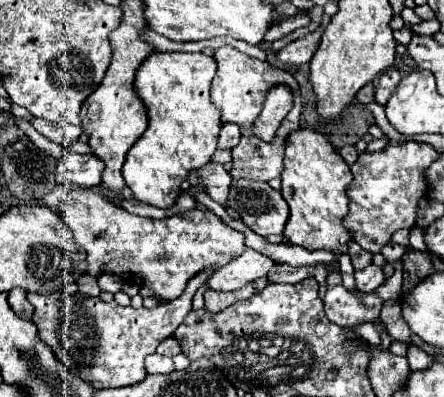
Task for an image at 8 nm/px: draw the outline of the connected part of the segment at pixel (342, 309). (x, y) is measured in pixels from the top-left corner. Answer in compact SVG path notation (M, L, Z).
M344 285L330 287L330 289L326 289L326 295L324 295L324 309L326 309L328 319L334 321L334 323L340 325L340 327L346 327L348 321L350 321L350 325L362 323L362 321L370 321L370 323L380 321L382 303L384 303L382 297L378 297L376 293L362 293L362 295L356 295L356 293L352 293L352 291L346 291Z

